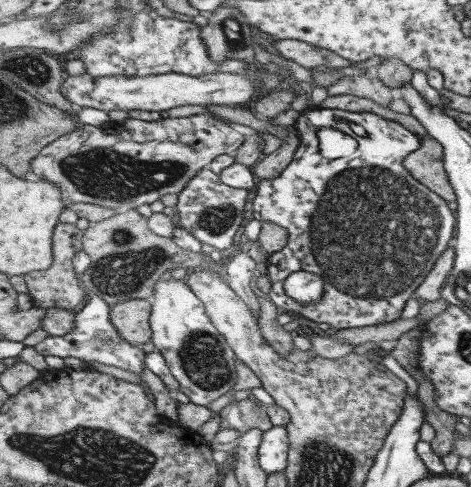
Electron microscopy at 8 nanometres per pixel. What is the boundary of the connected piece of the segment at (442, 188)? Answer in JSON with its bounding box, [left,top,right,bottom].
[403,135,455,202]

